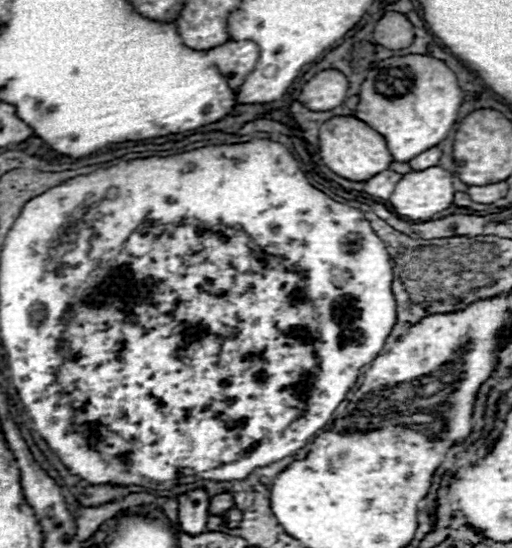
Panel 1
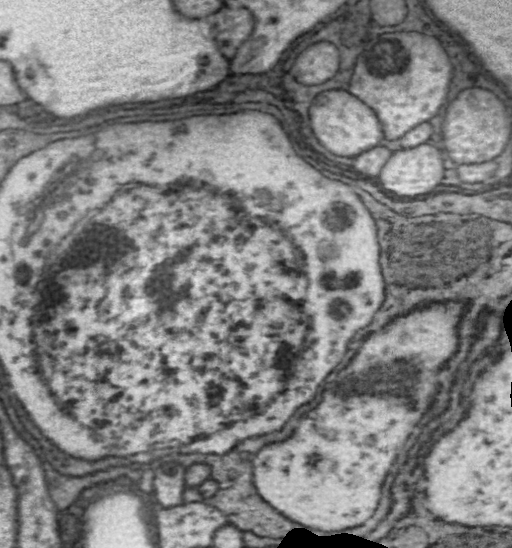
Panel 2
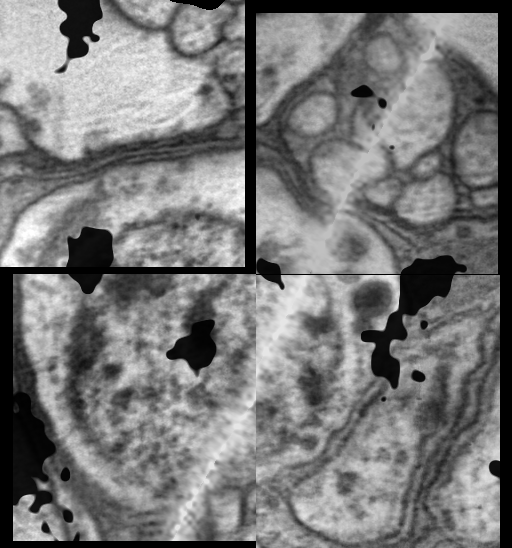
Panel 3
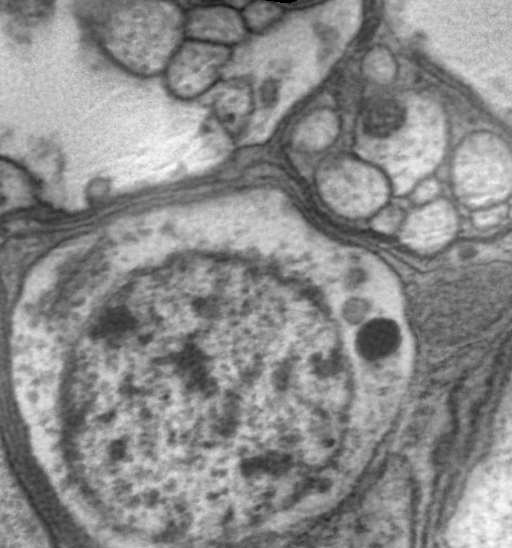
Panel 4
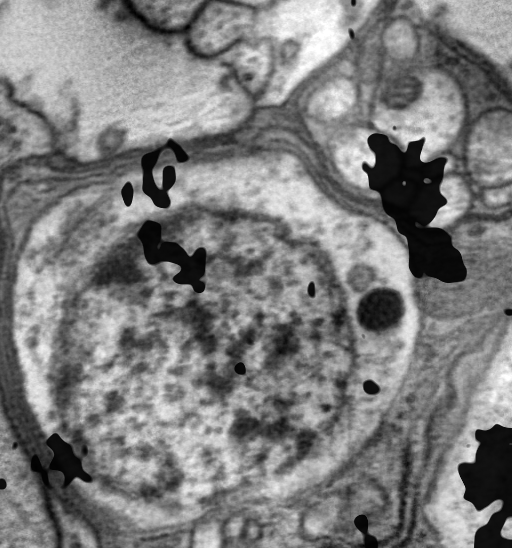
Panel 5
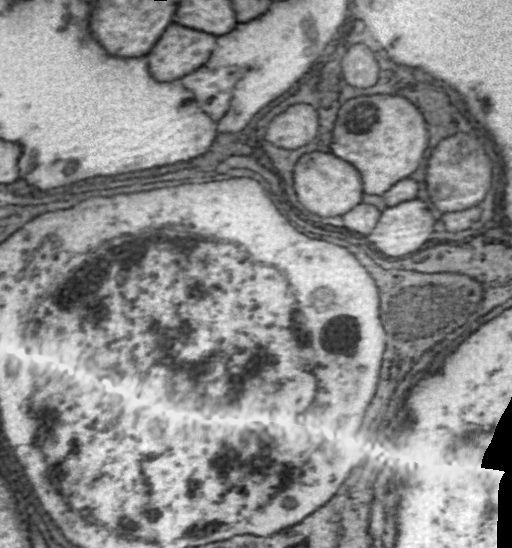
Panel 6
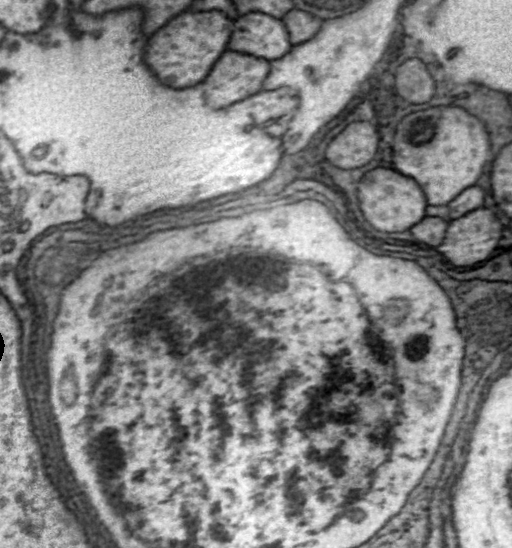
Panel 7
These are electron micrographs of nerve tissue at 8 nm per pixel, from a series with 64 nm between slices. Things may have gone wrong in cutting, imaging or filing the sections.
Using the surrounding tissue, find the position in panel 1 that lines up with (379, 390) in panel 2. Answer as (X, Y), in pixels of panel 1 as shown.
(399, 416)

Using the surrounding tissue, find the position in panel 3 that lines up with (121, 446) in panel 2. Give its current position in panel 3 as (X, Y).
(172, 486)

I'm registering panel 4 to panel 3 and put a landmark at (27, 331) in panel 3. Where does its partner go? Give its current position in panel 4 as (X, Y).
(19, 386)

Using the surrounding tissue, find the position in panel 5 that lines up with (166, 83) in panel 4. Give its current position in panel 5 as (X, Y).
(186, 39)

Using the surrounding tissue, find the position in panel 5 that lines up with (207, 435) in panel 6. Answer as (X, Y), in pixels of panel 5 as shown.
(225, 408)

